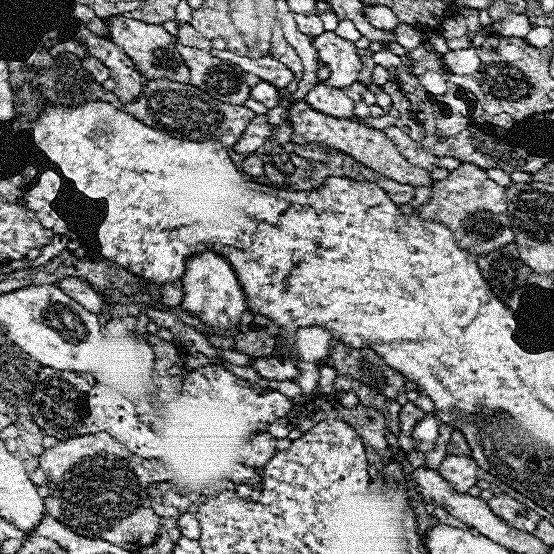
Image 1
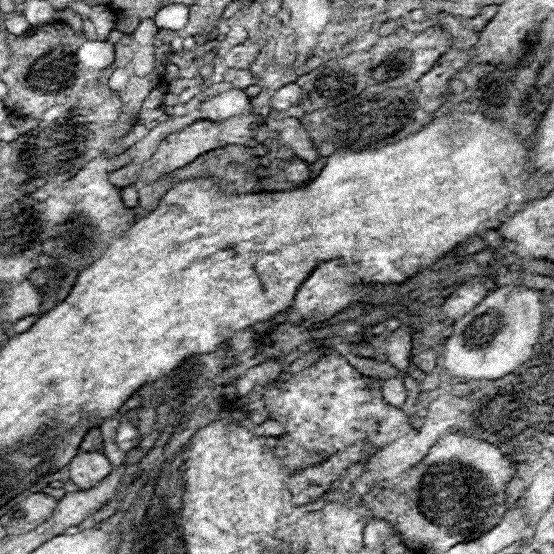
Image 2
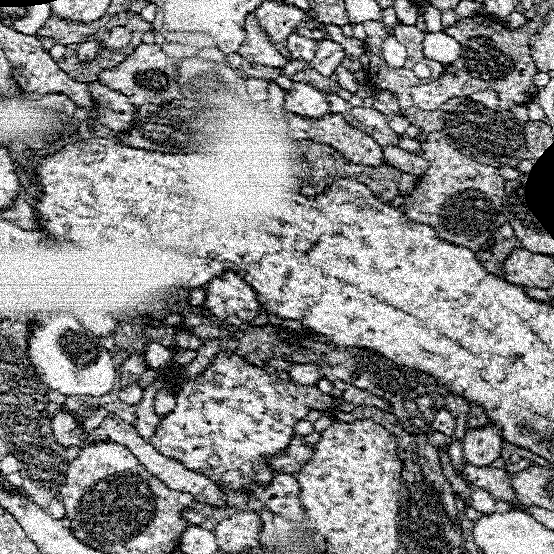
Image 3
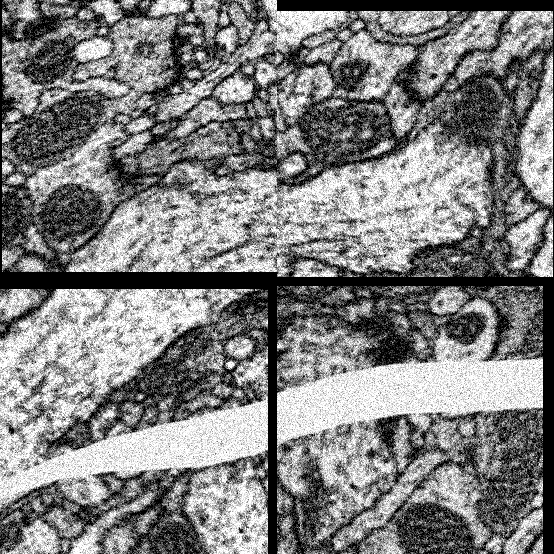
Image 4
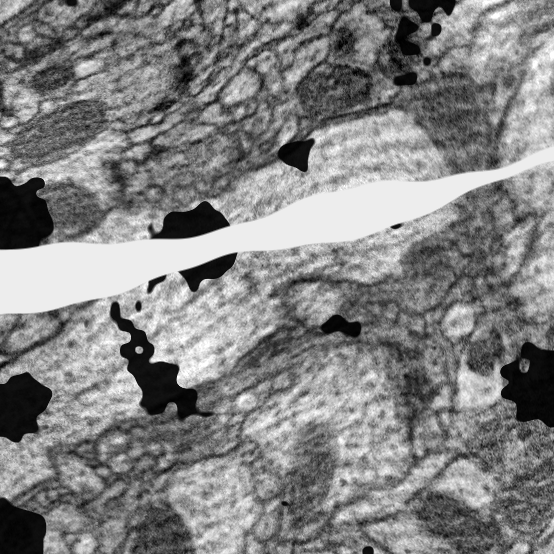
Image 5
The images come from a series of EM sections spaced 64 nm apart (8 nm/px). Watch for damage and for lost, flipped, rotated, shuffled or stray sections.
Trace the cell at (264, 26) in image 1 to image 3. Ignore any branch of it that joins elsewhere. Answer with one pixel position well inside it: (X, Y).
(256, 48)

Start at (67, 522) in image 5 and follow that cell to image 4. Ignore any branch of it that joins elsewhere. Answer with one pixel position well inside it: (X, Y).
(59, 517)

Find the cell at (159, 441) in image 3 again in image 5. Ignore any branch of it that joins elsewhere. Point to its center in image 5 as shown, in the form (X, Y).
(340, 422)

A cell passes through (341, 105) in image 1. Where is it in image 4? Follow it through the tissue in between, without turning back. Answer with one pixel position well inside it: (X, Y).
(240, 88)

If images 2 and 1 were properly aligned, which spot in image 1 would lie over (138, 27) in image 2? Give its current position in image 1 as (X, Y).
(415, 31)

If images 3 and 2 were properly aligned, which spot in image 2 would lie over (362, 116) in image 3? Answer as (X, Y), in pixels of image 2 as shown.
(175, 123)

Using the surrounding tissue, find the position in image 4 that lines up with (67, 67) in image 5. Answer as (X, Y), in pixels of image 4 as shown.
(65, 50)

